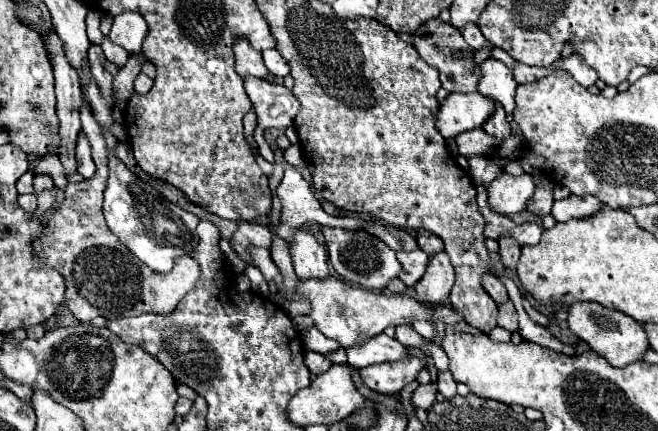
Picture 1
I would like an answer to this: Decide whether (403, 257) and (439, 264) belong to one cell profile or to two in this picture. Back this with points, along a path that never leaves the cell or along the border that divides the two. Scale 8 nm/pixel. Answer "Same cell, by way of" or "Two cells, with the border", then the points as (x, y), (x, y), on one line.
Two cells, with the border (413, 286), (424, 276), (429, 256)

